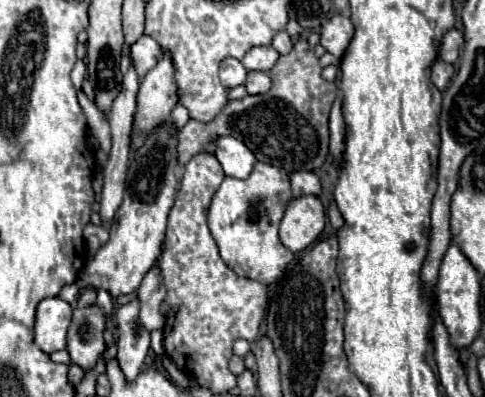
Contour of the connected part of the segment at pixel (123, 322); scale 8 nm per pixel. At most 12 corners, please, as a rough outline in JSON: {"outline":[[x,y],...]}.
{"outline":[[138,299],[116,307],[118,365],[134,381],[150,351]]}

